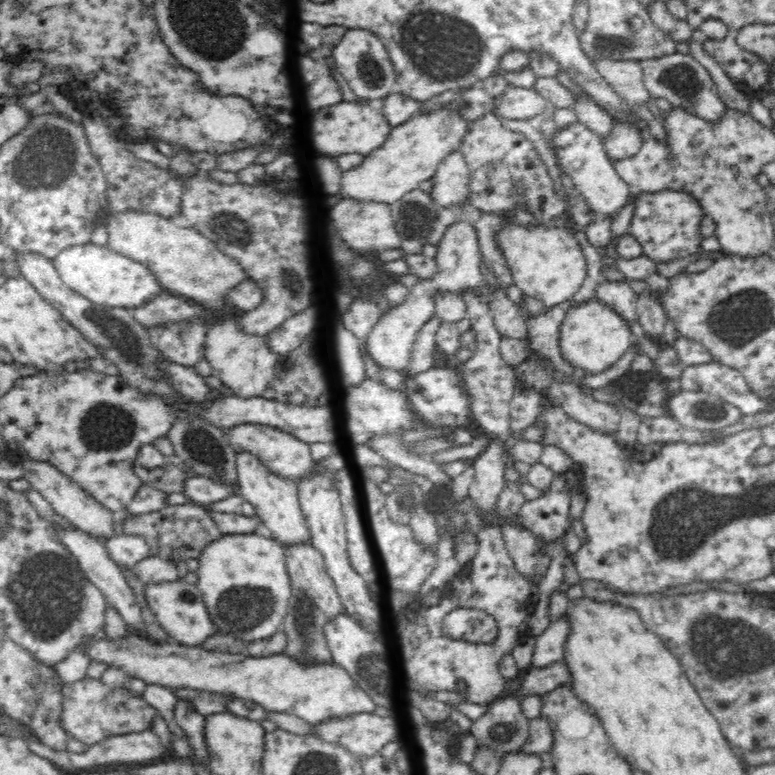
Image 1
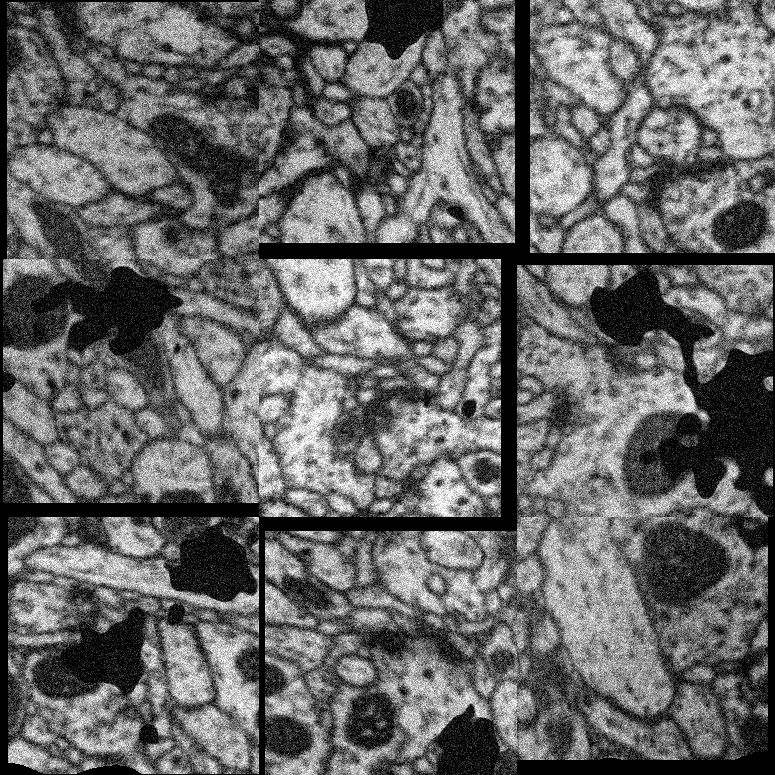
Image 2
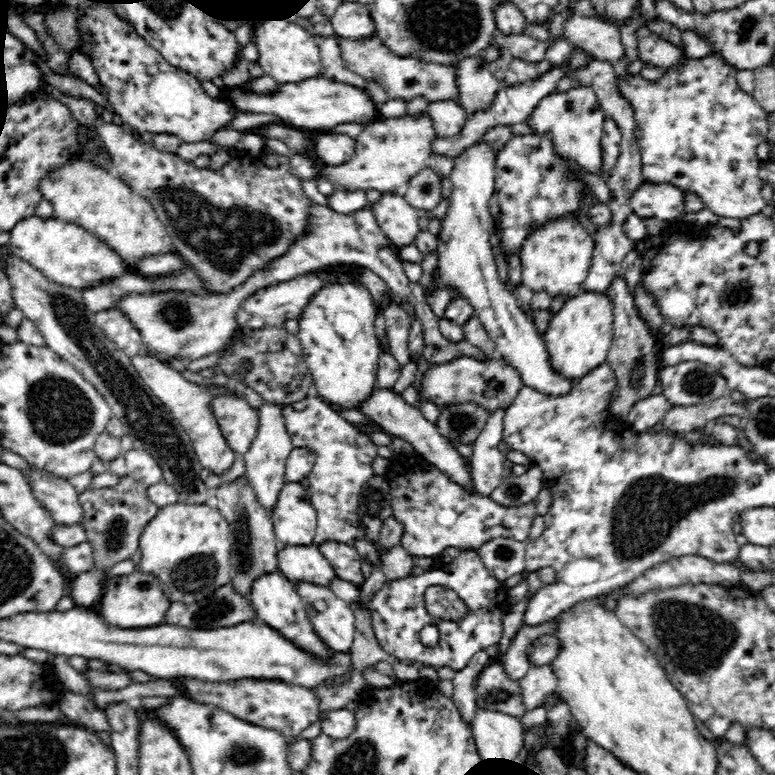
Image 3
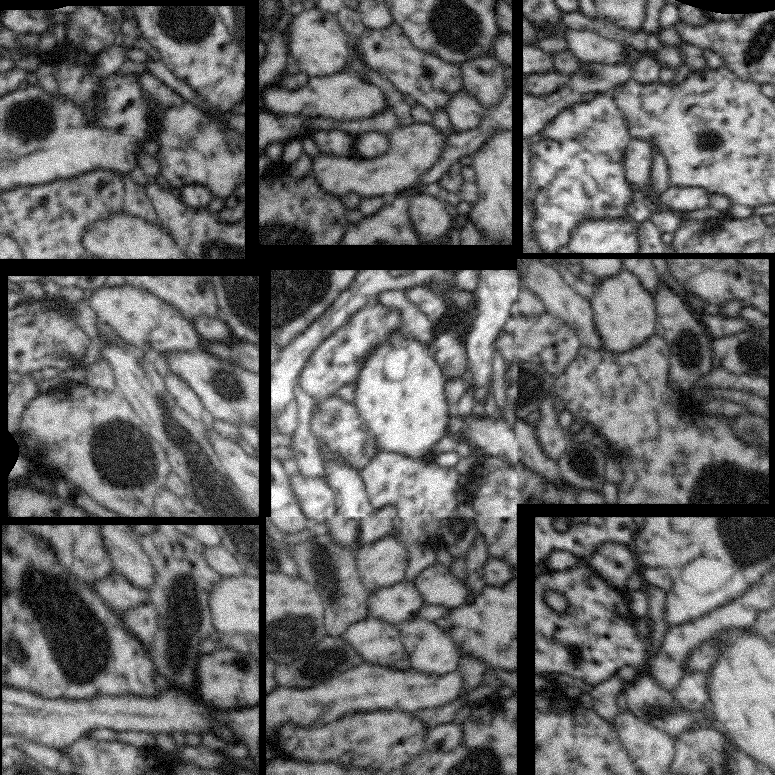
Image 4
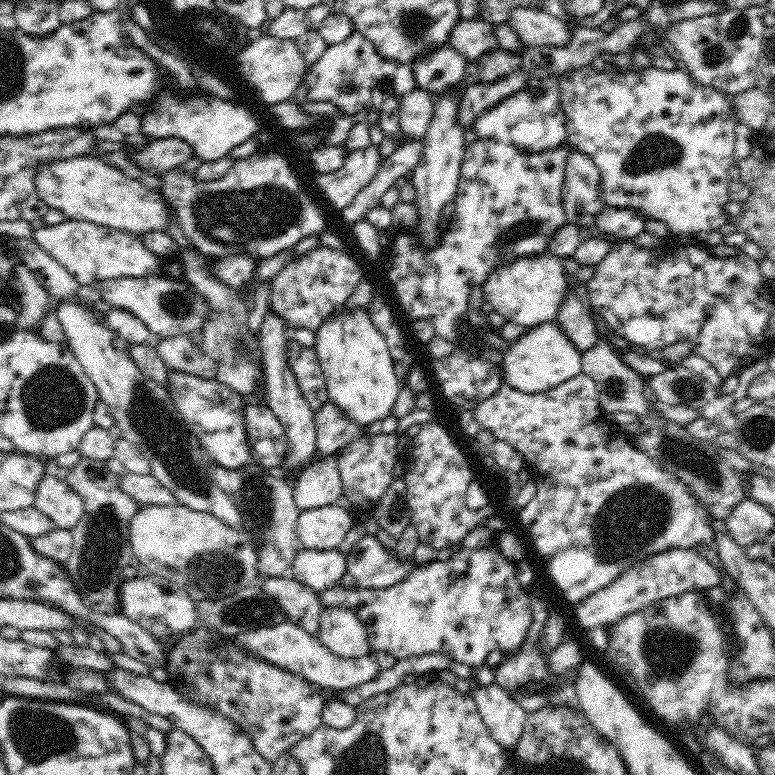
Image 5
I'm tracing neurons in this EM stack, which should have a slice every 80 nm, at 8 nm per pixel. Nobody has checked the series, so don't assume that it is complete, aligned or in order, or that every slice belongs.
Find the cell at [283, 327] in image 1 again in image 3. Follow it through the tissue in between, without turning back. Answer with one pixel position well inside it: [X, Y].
[276, 303]

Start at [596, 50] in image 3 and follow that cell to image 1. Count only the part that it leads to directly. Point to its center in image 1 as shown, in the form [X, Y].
[625, 77]

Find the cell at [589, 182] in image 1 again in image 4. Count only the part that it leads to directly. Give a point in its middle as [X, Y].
[599, 127]

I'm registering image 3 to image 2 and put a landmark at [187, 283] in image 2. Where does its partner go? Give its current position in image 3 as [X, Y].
[203, 370]

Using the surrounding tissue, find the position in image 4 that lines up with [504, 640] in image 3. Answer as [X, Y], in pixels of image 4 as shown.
[641, 653]

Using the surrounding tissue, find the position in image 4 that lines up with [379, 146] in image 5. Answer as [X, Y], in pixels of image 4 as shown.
[429, 131]

